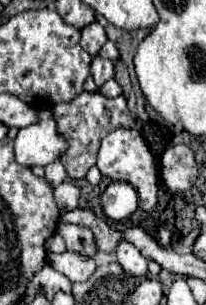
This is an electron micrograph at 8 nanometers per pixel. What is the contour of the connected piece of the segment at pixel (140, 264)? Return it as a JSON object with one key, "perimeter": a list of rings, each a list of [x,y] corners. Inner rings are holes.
{"perimeter":[[[121,242],[115,252],[117,252],[117,258],[119,258],[119,264],[123,266],[123,270],[129,276],[141,278],[141,276],[147,274],[147,260],[141,256],[141,252],[133,244]]]}

